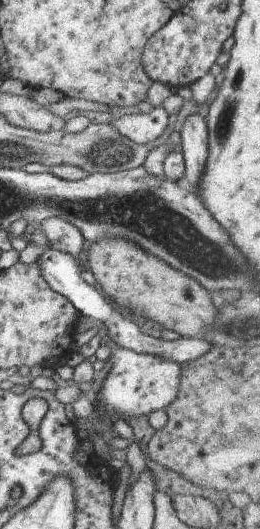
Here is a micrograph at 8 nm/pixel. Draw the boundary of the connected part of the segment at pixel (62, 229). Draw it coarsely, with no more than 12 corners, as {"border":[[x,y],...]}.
{"border":[[49,217],[37,227],[51,249],[76,261],[84,239],[65,219]]}

